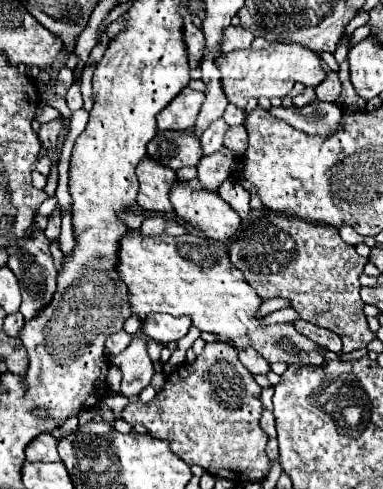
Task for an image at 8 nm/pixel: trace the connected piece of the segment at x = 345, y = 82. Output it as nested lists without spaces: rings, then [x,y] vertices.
[[[343,61],[343,63],[339,65],[339,79],[341,79],[341,87],[343,87],[343,89],[341,89],[341,95],[339,95],[339,99],[335,101],[335,105],[337,105],[343,113],[349,113],[349,115],[365,111],[365,101],[353,93],[353,85],[351,85],[351,81],[349,81],[349,65],[347,65],[347,61]]]

